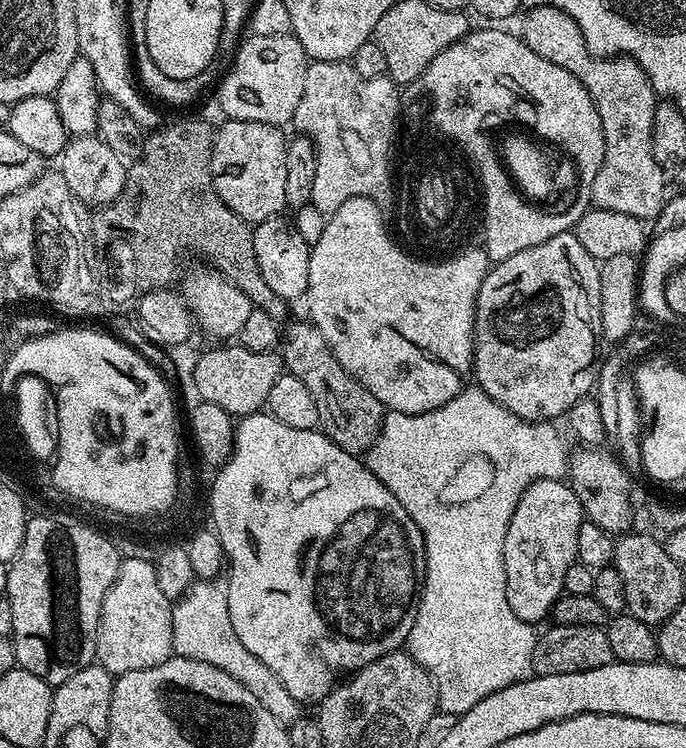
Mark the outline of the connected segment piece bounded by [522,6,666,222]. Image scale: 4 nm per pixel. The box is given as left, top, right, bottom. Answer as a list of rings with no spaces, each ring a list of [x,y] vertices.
[[[554,6],[530,8],[523,16],[524,43],[534,50],[534,54],[542,54],[546,62],[554,62],[554,66],[562,66],[562,70],[570,70],[570,74],[574,74],[574,78],[586,86],[598,110],[598,118],[602,118],[604,161],[590,183],[591,207],[634,214],[634,218],[642,218],[645,222],[655,221],[664,211],[666,203],[665,169],[652,156],[652,131],[658,93],[648,81],[642,66],[631,56],[623,54],[593,56],[582,38],[578,22]]]

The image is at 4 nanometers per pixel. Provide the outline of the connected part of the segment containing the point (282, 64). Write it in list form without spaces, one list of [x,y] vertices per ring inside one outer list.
[[[262,34],[261,36],[245,35],[231,57],[232,65],[224,76],[216,96],[220,99],[220,108],[229,120],[245,120],[246,122],[262,122],[277,126],[287,125],[292,115],[298,110],[298,102],[302,102],[302,86],[306,86],[306,70],[310,58],[298,42],[298,38],[291,34]]]

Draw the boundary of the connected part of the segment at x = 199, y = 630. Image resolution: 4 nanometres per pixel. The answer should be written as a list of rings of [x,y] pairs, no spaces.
[[[208,578],[197,579],[188,591],[175,601],[172,609],[172,625],[174,626],[174,642],[172,650],[175,655],[194,658],[198,662],[206,662],[210,666],[218,666],[218,670],[226,670],[230,678],[238,678],[274,718],[282,725],[293,724],[295,720],[301,719],[302,705],[300,701],[278,682],[278,674],[266,666],[266,662],[258,662],[246,646],[242,646],[242,641],[238,639],[238,634],[234,634],[234,625],[230,622],[230,610],[228,609],[228,594],[223,587],[220,588]]]

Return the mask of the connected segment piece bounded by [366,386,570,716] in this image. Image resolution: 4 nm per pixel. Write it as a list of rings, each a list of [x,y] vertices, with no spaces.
[[[466,386],[450,402],[446,402],[438,410],[430,410],[426,414],[402,414],[401,412],[385,411],[384,421],[380,427],[380,433],[371,448],[366,453],[368,469],[402,502],[406,514],[414,518],[418,530],[424,539],[424,553],[428,569],[424,572],[424,586],[420,593],[420,605],[414,618],[414,626],[408,635],[406,651],[409,656],[422,665],[430,673],[436,684],[436,702],[439,711],[446,714],[461,716],[470,706],[478,706],[482,698],[494,694],[511,684],[517,684],[533,675],[532,655],[536,645],[537,629],[528,624],[514,610],[510,610],[510,602],[506,598],[506,574],[504,573],[504,543],[506,542],[506,530],[510,526],[510,518],[522,498],[522,494],[536,480],[558,480],[568,471],[569,449],[564,449],[558,433],[552,429],[553,425],[548,422],[533,422],[518,418],[510,410],[506,410],[494,398],[483,392],[481,388]]]

